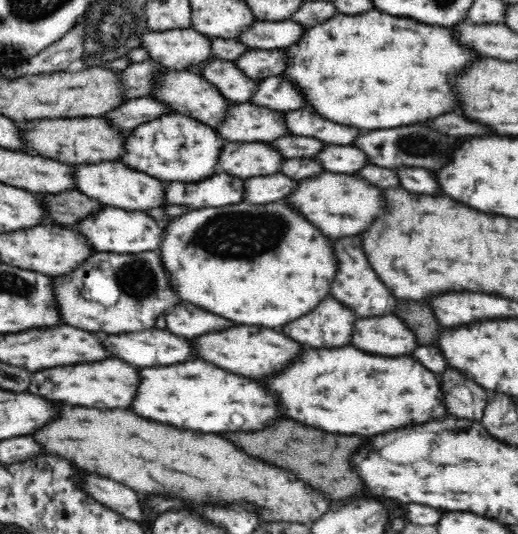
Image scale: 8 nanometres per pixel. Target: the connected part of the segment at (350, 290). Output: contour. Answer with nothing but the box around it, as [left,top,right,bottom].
[332,237,398,317]

